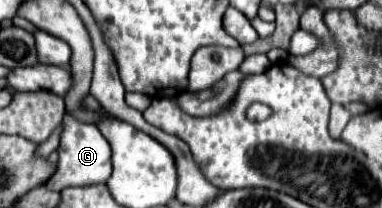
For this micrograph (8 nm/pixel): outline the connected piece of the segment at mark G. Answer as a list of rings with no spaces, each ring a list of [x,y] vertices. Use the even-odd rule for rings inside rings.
[[[69,114],[63,120],[65,128],[59,144],[59,166],[55,176],[45,184],[49,190],[61,192],[67,186],[91,186],[105,184],[111,176],[111,148],[95,124],[83,124],[73,120]]]

